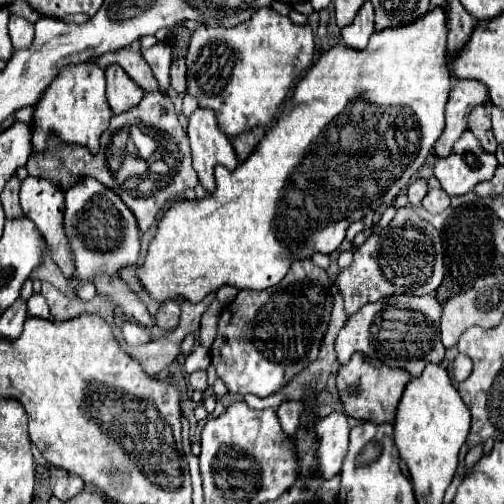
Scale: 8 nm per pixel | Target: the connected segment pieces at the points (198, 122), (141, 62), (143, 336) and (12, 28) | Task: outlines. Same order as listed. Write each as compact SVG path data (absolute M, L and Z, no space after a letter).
M197 108L191 114L187 136L193 154L193 168L199 176L199 182L207 192L213 192L215 164L223 164L227 170L233 170L239 164L231 140L221 132L215 112L207 108Z
M123 48L123 50L117 50L117 52L109 52L105 56L101 56L97 60L101 66L111 66L111 64L119 64L127 74L129 78L139 84L141 88L145 88L147 92L153 92L159 88L149 64L145 62L145 58L141 56L139 50L129 50L129 48Z
M127 320L123 324L123 336L125 336L125 342L129 346L137 346L137 344L153 340L153 334L151 334L149 328L145 328L145 326L137 324L137 322L131 322L131 320Z
M11 16L9 18L9 36L13 40L15 50L27 48L33 40L33 24L29 20L25 20L23 16Z

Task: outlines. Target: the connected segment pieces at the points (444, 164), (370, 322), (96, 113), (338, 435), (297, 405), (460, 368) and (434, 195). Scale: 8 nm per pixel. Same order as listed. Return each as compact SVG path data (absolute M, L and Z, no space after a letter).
M465 130L461 134L461 138L455 142L451 154L447 158L439 158L435 162L435 176L437 180L441 182L441 188L449 194L449 196L461 196L461 194L467 194L469 190L475 188L475 184L483 182L483 180L489 180L493 176L497 168L497 158L495 154L489 154L483 150L481 142L473 136L473 132Z
M399 294L389 296L381 302L371 302L359 308L345 326L339 330L335 340L335 352L341 364L347 364L353 352L361 352L365 356L377 356L387 366L397 366L407 370L411 376L421 376L429 362L439 364L445 356L445 346L441 344L441 304L433 294L411 296Z
M87 60L83 64L69 64L59 70L53 82L45 88L39 102L33 110L31 122L31 144L33 152L45 152L47 140L57 136L57 140L65 144L85 146L93 156L99 150L99 138L109 128L109 120L113 110L107 104L105 96L105 68L97 66L95 60Z
M333 412L315 424L317 434L317 472L329 480L339 474L347 446L349 422L345 414Z
M287 400L277 408L277 416L281 420L281 428L285 428L285 434L293 436L297 432L297 428L301 426L303 412L305 412L305 404L295 400Z
M457 354L455 362L453 362L453 376L457 382L463 382L473 370L473 362L467 354Z
M441 188L439 190L429 190L427 196L423 198L423 208L431 214L439 214L439 212L447 210L449 202L451 202L451 198Z

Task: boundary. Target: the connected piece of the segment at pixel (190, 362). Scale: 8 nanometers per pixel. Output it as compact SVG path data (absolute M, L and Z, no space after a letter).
M198 345L185 360L186 372L191 374L197 370L206 370L210 362L209 349Z

